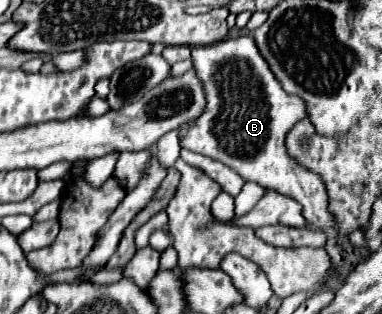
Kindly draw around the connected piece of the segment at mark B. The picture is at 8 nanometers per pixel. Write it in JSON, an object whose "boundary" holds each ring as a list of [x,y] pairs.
{"boundary":[[[244,35],[206,47],[194,47],[192,63],[206,89],[206,109],[186,133],[182,147],[222,161],[246,181],[256,181],[262,187],[296,199],[304,207],[310,229],[330,229],[332,233],[336,219],[328,211],[328,193],[322,177],[304,169],[286,149],[288,131],[308,115],[306,103],[282,89],[266,59],[258,53],[254,37]]]}

